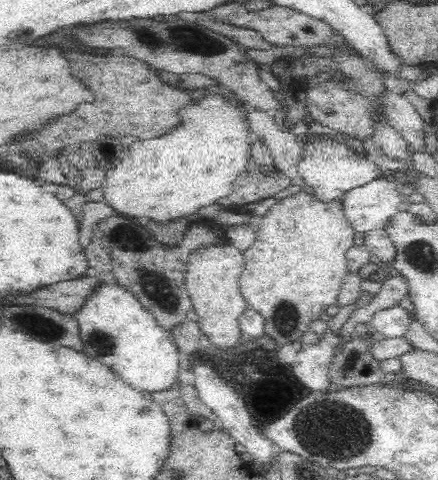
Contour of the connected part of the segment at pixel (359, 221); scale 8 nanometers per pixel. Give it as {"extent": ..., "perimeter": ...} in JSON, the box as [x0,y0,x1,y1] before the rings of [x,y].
{"extent":[342,176,405,232],"perimeter":[[[389,176],[354,188],[342,196],[344,213],[357,232],[384,229],[404,208],[405,196],[398,192]]]}

